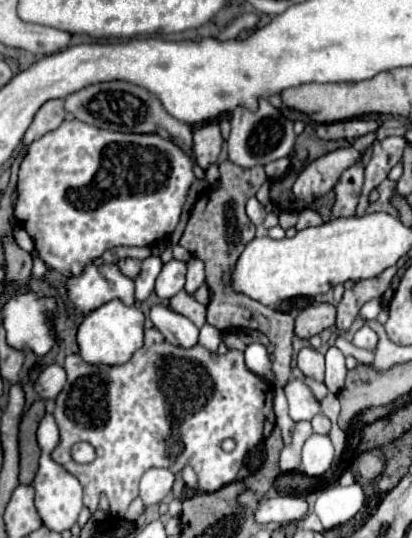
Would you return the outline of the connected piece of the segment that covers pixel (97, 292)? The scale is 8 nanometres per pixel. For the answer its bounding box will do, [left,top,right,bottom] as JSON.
[66,264,134,316]

